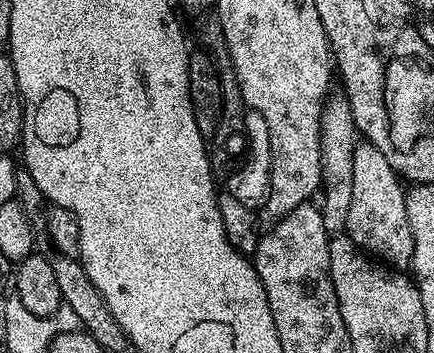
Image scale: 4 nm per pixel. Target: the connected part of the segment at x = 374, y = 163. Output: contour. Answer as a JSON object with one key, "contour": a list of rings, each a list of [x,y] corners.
{"contour":[[[359,143],[352,158],[352,200],[346,232],[357,248],[395,270],[409,269],[414,259],[414,235],[408,222],[406,194],[403,181],[388,166],[388,158],[380,154],[377,146]]]}

